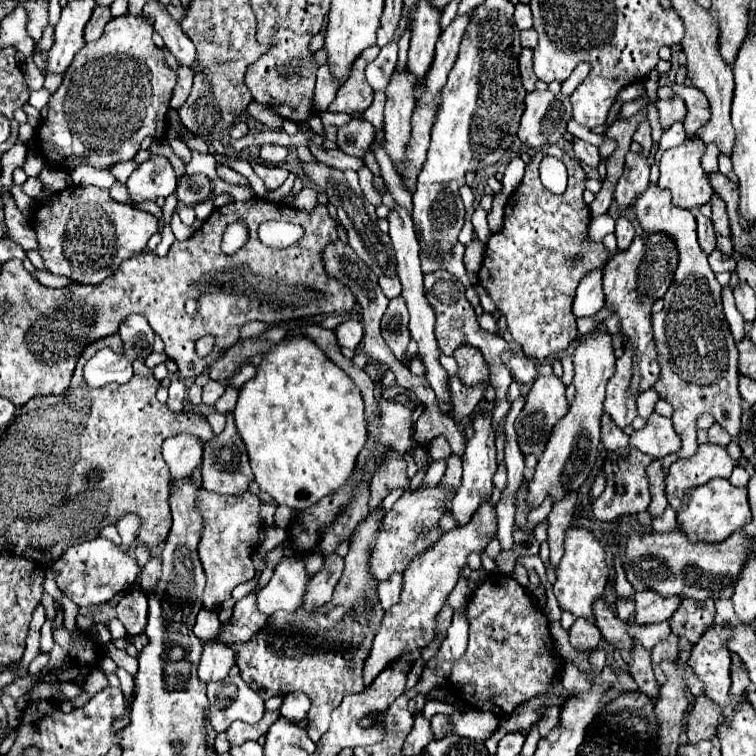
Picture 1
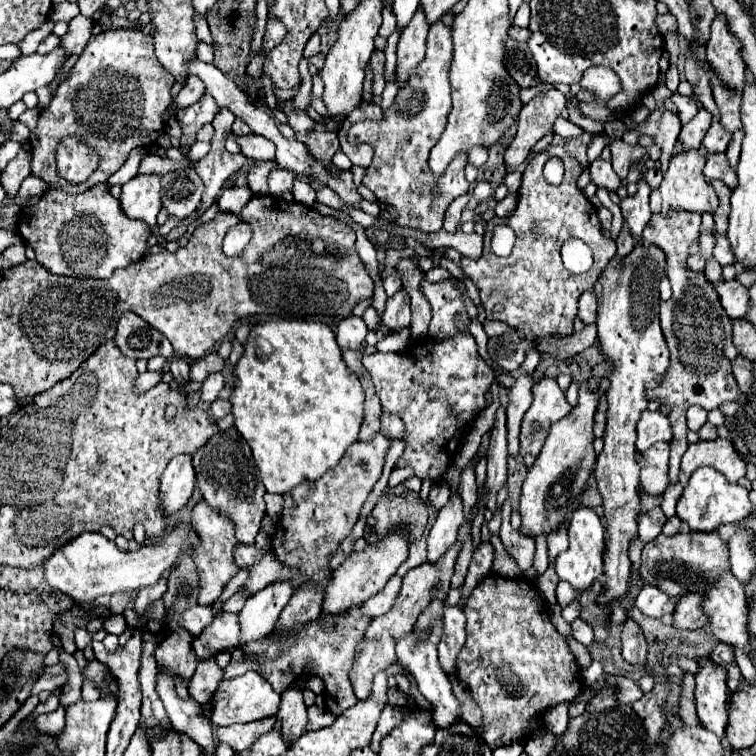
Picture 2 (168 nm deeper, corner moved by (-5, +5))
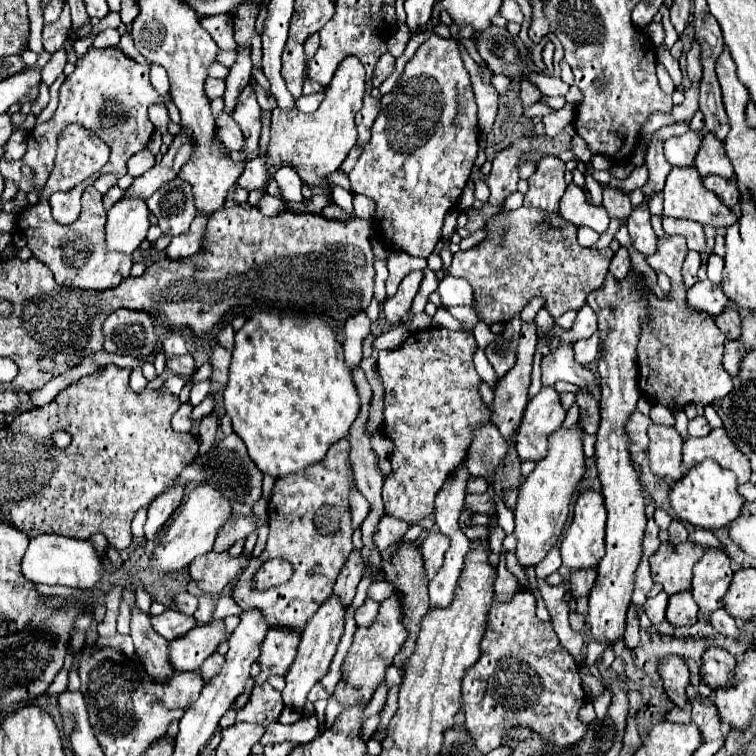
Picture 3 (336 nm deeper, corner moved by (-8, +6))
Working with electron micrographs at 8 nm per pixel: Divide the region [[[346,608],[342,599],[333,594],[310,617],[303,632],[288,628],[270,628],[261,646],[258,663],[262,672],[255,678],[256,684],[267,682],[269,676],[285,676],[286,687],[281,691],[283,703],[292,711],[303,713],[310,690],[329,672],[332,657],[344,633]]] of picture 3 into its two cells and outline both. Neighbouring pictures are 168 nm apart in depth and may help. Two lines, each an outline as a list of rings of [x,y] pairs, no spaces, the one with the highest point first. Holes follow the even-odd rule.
[[[330,595],[320,605],[313,617],[310,617],[306,623],[306,628],[301,632],[301,641],[297,647],[296,657],[287,675],[285,675],[286,687],[281,691],[283,703],[292,711],[304,712],[304,704],[310,690],[329,672],[328,668],[332,663],[332,657],[334,657],[336,647],[340,643],[340,637],[344,633],[346,608],[347,606],[338,595]]]
[[[270,628],[261,646],[258,663],[261,673],[256,684],[267,682],[269,676],[287,675],[297,654],[301,631],[288,628]]]

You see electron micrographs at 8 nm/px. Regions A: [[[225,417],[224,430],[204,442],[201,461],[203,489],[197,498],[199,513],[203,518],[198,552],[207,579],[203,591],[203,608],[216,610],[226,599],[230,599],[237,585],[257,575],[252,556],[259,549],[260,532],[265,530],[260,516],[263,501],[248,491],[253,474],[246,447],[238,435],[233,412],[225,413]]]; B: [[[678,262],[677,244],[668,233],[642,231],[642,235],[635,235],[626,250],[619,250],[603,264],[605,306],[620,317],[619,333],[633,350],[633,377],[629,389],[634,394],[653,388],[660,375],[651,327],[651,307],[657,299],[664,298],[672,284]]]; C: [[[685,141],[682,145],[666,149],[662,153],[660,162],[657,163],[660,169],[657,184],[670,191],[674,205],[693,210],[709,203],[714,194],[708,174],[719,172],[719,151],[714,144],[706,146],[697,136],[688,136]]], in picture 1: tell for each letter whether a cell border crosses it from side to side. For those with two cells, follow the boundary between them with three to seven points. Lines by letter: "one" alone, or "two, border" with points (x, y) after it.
A: two, border (203, 489), (206, 488), (214, 492), (226, 494), (235, 494), (247, 490)
B: one
C: two, border (707, 146), (700, 158), (700, 166), (707, 174)

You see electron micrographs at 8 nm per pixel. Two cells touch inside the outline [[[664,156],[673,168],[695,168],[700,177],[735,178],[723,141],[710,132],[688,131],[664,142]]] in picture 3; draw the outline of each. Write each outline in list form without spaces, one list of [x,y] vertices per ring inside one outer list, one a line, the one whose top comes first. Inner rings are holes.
[[[704,129],[688,131],[681,135],[672,136],[664,142],[664,156],[673,168],[691,168],[699,146],[702,144]]]
[[[710,132],[704,134],[692,167],[703,178],[710,175],[717,175],[723,179],[735,178],[735,171],[730,159],[726,156],[723,141]]]

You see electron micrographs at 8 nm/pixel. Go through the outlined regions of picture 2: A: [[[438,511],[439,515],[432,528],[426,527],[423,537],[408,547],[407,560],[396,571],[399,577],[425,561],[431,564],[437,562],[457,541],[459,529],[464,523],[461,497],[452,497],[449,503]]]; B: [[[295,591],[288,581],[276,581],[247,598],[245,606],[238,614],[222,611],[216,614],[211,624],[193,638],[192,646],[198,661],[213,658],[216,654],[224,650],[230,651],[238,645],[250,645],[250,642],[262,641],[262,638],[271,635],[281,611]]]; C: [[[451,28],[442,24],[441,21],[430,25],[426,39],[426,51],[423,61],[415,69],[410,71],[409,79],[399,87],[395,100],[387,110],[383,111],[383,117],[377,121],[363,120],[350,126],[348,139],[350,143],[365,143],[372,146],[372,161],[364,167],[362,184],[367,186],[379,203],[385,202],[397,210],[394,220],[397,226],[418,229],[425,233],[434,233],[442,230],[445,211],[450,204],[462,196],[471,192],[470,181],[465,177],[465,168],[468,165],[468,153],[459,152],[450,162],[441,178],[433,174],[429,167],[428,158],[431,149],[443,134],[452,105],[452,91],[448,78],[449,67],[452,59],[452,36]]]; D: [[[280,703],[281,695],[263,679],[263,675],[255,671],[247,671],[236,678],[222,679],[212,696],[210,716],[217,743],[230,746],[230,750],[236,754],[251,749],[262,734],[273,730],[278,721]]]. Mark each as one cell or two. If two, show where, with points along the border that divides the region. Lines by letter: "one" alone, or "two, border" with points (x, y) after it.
A: two, border (430, 529), (425, 538), (426, 560)
B: two, border (238, 614), (239, 629), (238, 644)
C: one
D: two, border (276, 718), (271, 716), (255, 721), (237, 722), (232, 725), (217, 726), (215, 728)

